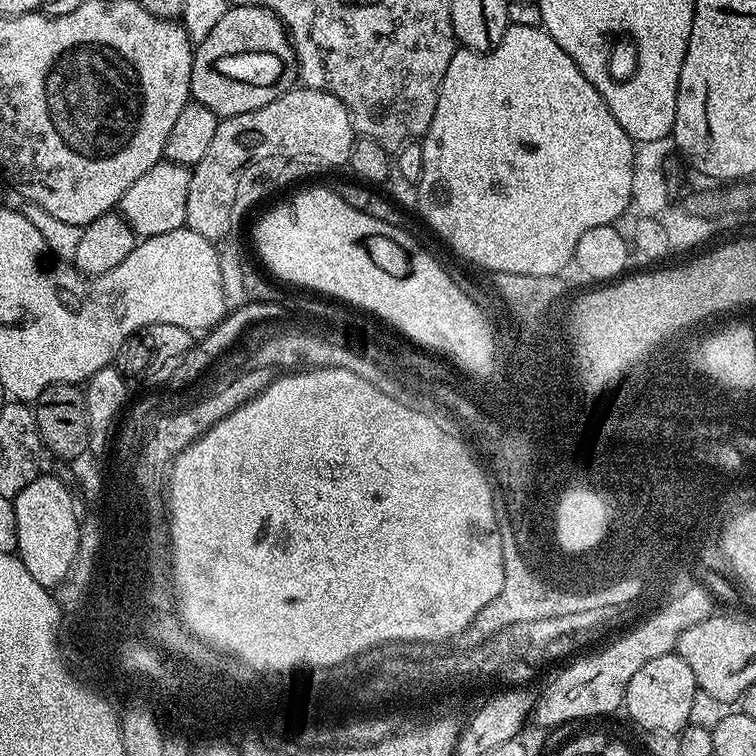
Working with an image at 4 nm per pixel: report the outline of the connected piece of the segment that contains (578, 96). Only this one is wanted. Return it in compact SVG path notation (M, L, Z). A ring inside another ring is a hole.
M509 23L506 34L497 48L488 52L470 52L457 50L454 58L450 58L450 66L446 66L446 78L442 78L442 86L438 94L438 106L434 110L434 118L428 131L422 137L422 174L418 181L420 189L416 192L416 200L420 203L420 212L424 220L461 256L480 268L489 268L489 273L509 272L510 274L554 275L563 273L564 267L573 263L578 238L586 234L586 230L594 230L594 226L615 225L631 202L631 182L634 167L634 141L618 126L618 118L610 114L602 94L586 82L582 70L550 38L543 27L535 24Z

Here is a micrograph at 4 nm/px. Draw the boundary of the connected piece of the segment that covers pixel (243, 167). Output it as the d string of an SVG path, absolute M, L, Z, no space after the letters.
M289 87L281 96L274 98L270 106L262 106L262 110L225 116L217 123L210 147L191 169L190 194L186 194L184 222L187 228L194 230L194 234L202 234L202 238L213 242L225 238L230 230L241 227L244 215L275 188L286 187L303 172L320 172L323 168L343 169L347 165L354 143L354 129L352 116L346 106L329 92L295 87Z

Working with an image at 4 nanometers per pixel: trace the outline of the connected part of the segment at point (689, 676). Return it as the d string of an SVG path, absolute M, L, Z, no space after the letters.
M671 651L662 658L653 658L646 662L646 666L642 666L642 670L638 670L634 678L630 678L622 708L625 713L628 711L629 718L638 727L644 728L645 733L678 734L689 724L690 706L697 690L694 672L690 670L690 666L686 666L686 662L682 662L675 651Z

